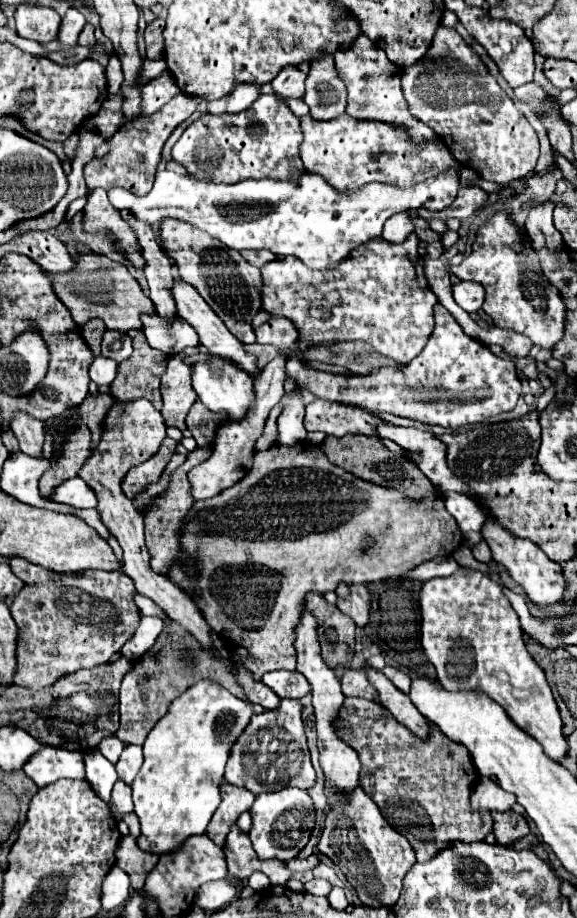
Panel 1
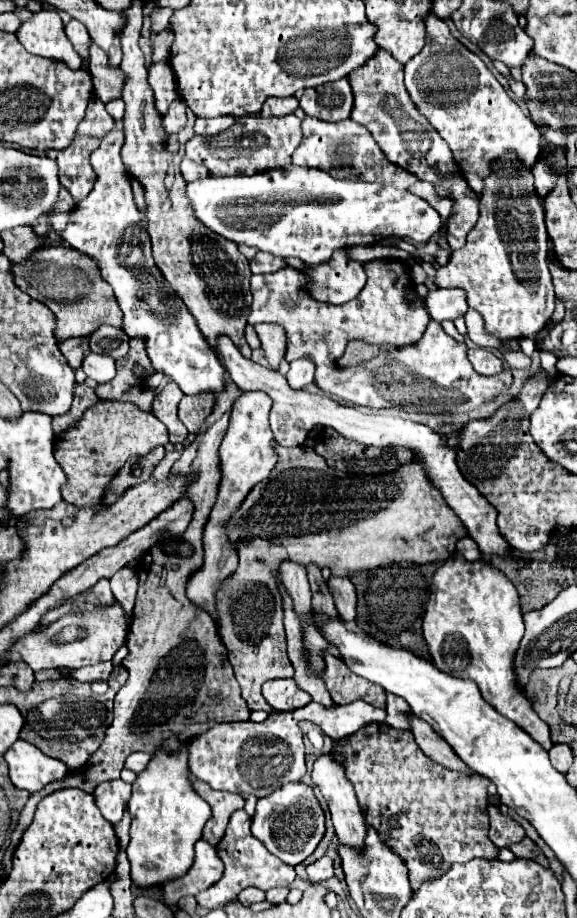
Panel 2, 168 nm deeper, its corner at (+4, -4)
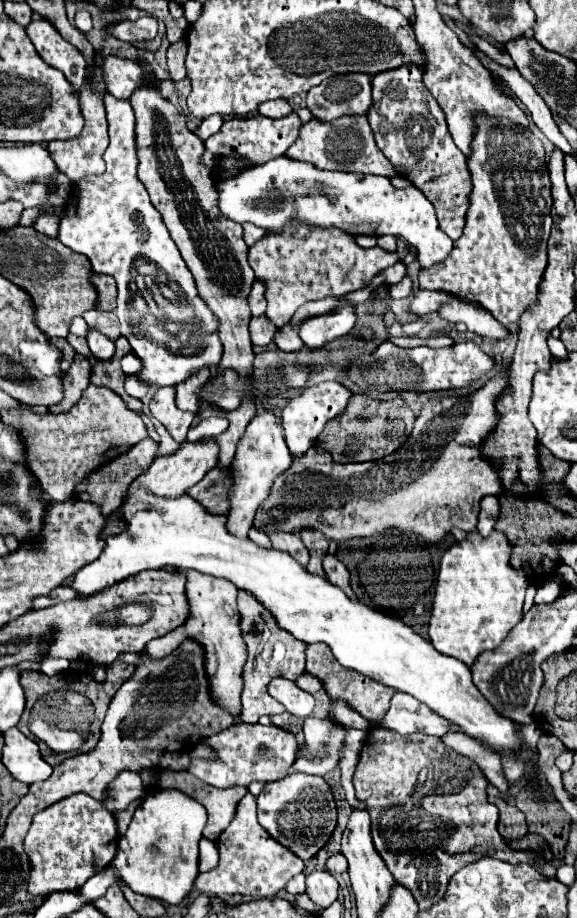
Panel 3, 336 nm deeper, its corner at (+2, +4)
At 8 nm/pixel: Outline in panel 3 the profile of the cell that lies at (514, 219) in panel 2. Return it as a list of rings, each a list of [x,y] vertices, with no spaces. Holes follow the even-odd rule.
[[[479,116],[475,140],[471,140],[471,156],[467,166],[471,172],[473,190],[469,194],[469,210],[463,236],[453,242],[451,254],[419,274],[421,288],[449,292],[459,300],[479,304],[489,310],[503,326],[517,324],[527,306],[537,300],[539,282],[547,268],[547,240],[551,234],[551,180],[547,172],[545,148],[529,128],[519,128],[511,120],[495,120],[493,116]]]

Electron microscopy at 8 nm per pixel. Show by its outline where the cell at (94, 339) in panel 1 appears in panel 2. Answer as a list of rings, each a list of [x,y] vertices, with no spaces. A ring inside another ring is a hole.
[[[79,336],[79,338],[69,338],[69,340],[61,340],[59,348],[63,352],[63,356],[67,358],[71,368],[81,368],[85,354],[89,352],[89,338],[87,336]]]

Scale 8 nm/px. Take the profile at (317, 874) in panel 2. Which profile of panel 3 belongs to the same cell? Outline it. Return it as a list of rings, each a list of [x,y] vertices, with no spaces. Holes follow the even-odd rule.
[[[335,854],[327,860],[327,870],[329,872],[345,872],[347,870],[347,858],[343,854]]]

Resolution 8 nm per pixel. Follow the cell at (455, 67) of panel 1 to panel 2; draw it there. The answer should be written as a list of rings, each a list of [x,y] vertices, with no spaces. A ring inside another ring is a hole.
[[[427,14],[425,24],[427,44],[405,64],[405,86],[415,108],[449,144],[467,184],[481,196],[485,176],[489,176],[491,166],[501,156],[515,154],[527,168],[535,164],[541,152],[541,134],[533,120],[529,120],[487,70],[483,60],[455,40],[441,18]]]

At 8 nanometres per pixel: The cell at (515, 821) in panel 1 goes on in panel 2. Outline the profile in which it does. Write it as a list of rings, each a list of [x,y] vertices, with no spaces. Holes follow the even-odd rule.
[[[489,806],[489,820],[491,820],[491,830],[489,830],[489,840],[497,846],[509,846],[515,842],[521,842],[525,838],[525,830],[519,822],[515,822],[511,816],[501,814],[497,806]]]

